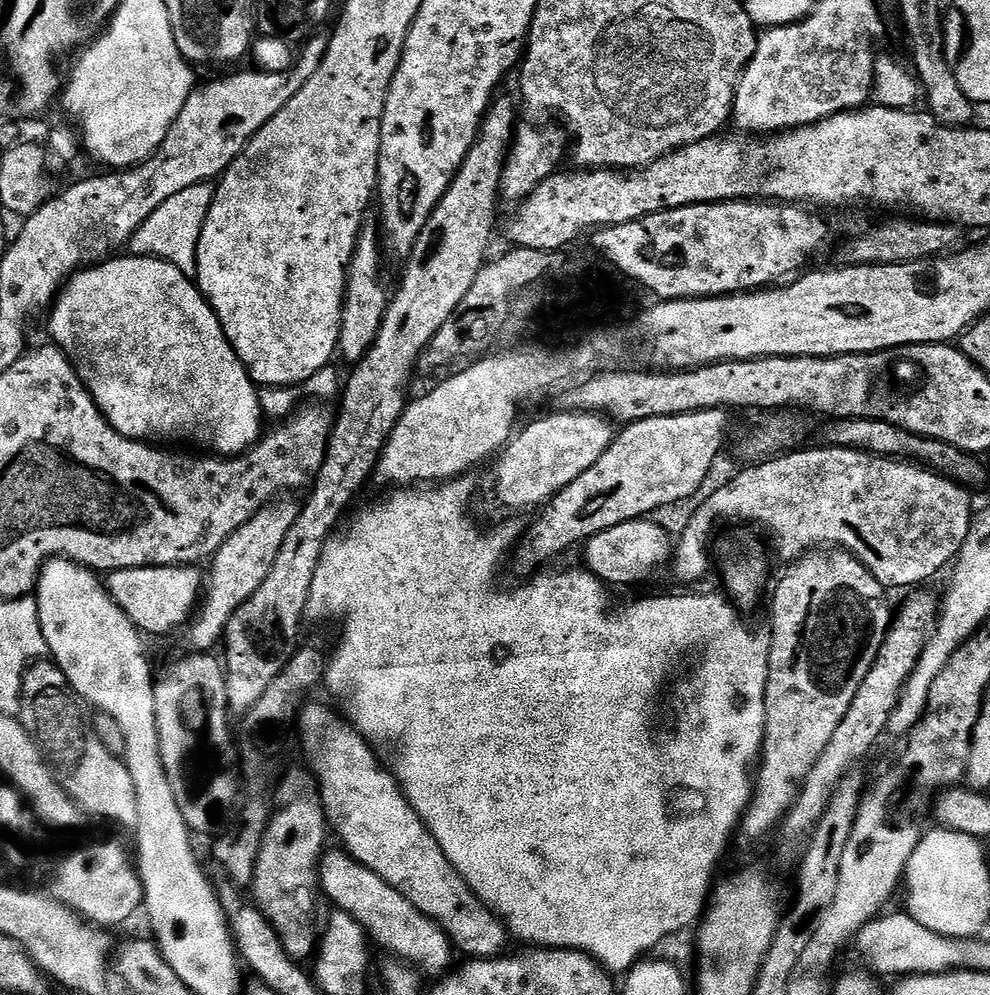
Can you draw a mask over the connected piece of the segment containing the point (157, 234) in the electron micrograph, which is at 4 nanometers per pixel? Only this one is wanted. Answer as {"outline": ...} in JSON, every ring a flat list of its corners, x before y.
{"outline":[[211,183,195,184,182,190,182,194,174,194,174,198,162,202,162,206,158,206,158,210,154,210,154,214,150,214,150,218,146,218,146,222,132,235,131,251,137,256,155,256,158,260,166,260,186,274,195,273,196,247,212,205,213,191]]}

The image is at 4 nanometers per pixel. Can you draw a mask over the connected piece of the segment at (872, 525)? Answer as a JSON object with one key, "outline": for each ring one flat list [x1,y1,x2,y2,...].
{"outline":[[819,447,808,448,805,452,789,450,779,456,749,463,744,466,748,468,742,469,733,480,726,481,717,492,710,493,704,505,689,518,680,541,675,541,674,559,670,564,673,574,680,580,700,580,707,574,708,539,712,536,716,520,736,520,732,522,765,528,770,544,772,539,771,547,774,552,776,547,784,562,798,560,805,552,821,546,845,548,888,590,915,589,915,584,922,584,931,576,938,575,955,561,966,542,974,515,969,489,965,485,904,458,875,456,857,448]]}

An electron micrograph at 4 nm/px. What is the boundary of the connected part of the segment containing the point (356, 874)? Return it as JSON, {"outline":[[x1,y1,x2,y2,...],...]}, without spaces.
{"outline":[[330,852,323,857,318,868,319,891,323,895,325,892,337,909,352,916,373,941,376,939,386,951,393,952,396,955,393,957,417,969,420,967,424,972,443,973,454,953,448,935,429,916,422,915,414,905,406,902,406,898,402,898,394,886,382,882,378,874,359,864,347,852]]}

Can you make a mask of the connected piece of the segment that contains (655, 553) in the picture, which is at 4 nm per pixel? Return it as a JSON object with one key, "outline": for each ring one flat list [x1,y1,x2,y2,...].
{"outline":[[650,518,628,520,610,530,600,531,585,541,583,550,587,571,605,583,613,586,630,586,650,577,656,566,671,559,672,540,667,532]]}

